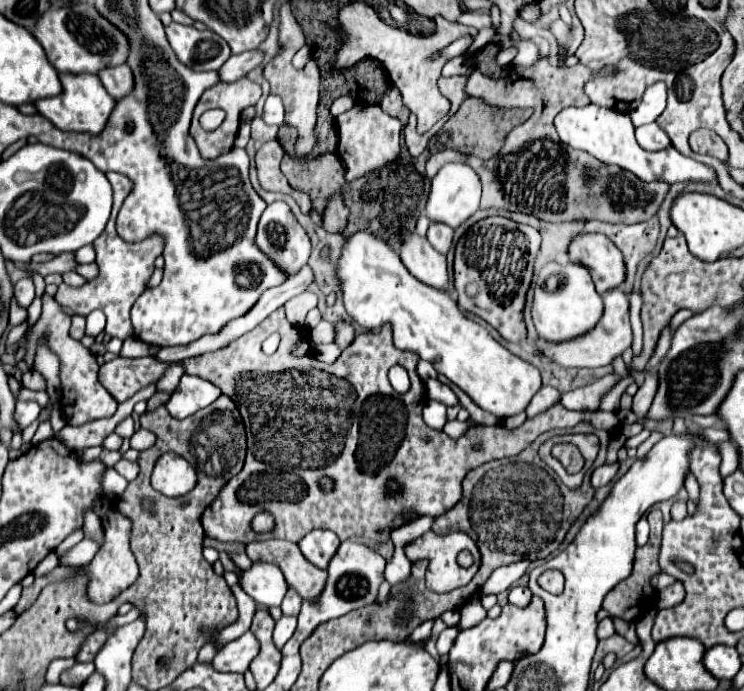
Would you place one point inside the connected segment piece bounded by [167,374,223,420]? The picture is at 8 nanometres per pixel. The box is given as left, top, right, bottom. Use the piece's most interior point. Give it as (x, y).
(192, 394)

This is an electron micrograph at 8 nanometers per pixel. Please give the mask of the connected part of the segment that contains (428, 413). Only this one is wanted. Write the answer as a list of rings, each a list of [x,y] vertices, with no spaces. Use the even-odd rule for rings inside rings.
[[[429,400],[425,404],[425,410],[423,410],[423,420],[429,428],[435,428],[435,430],[443,430],[447,418],[445,418],[445,404],[441,402],[435,402],[435,400]]]

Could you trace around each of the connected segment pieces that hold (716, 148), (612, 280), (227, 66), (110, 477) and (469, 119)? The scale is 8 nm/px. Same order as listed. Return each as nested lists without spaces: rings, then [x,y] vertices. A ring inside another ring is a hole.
[[[705,128],[703,130],[695,130],[689,136],[689,144],[691,144],[693,152],[719,158],[721,162],[727,164],[727,146],[713,130],[705,130]]]
[[[577,234],[569,242],[569,260],[589,270],[599,294],[623,284],[625,264],[617,246],[605,234]]]
[[[249,50],[245,54],[237,54],[231,56],[219,70],[219,80],[221,82],[237,82],[241,80],[249,70],[253,70],[255,66],[259,66],[263,60],[263,52],[261,50]]]
[[[109,467],[105,470],[105,478],[101,480],[101,486],[103,486],[103,496],[108,496],[111,493],[119,496],[125,490],[127,480],[119,475],[113,467]]]
[[[467,98],[465,102],[461,102],[461,108],[443,124],[441,132],[433,138],[433,144],[429,146],[429,150],[435,152],[435,150],[441,150],[441,148],[453,148],[453,150],[459,150],[463,154],[473,154],[473,156],[477,156],[481,160],[489,160],[491,156],[495,156],[501,150],[505,134],[509,134],[509,130],[513,130],[513,126],[519,126],[521,122],[525,122],[531,114],[533,114],[533,110],[497,110],[497,108],[487,108],[477,98]],[[441,134],[449,134],[447,144],[439,144],[439,136]]]

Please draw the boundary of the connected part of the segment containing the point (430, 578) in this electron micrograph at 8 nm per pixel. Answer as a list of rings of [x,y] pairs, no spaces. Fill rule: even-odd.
[[[427,531],[417,538],[413,544],[409,544],[405,548],[407,558],[409,560],[419,560],[419,558],[427,558],[429,560],[429,568],[427,568],[427,588],[433,592],[451,592],[455,588],[467,586],[471,582],[471,578],[475,576],[481,563],[480,552],[477,548],[476,542],[465,532],[455,531],[446,536],[439,536],[433,531]],[[473,549],[473,566],[471,568],[461,568],[455,558],[461,550]]]

